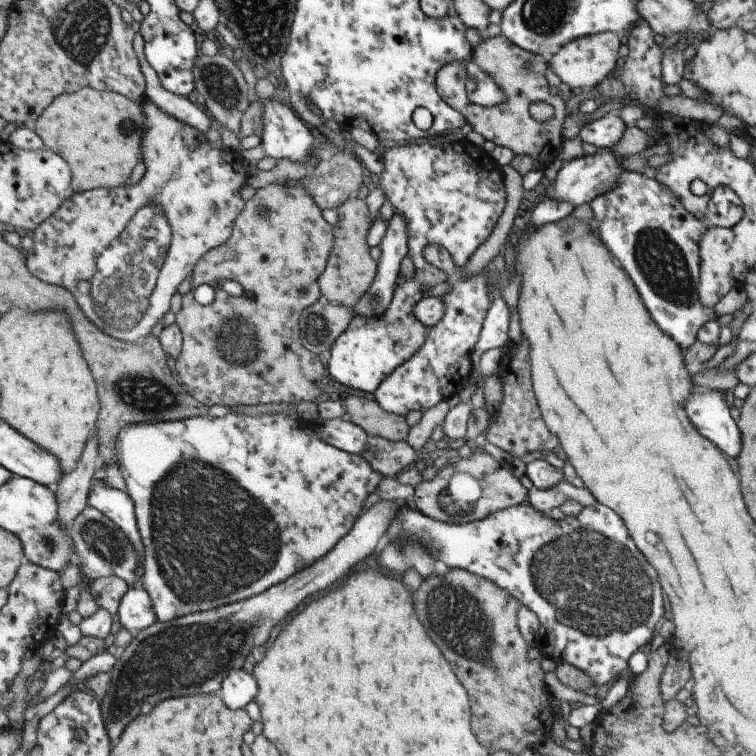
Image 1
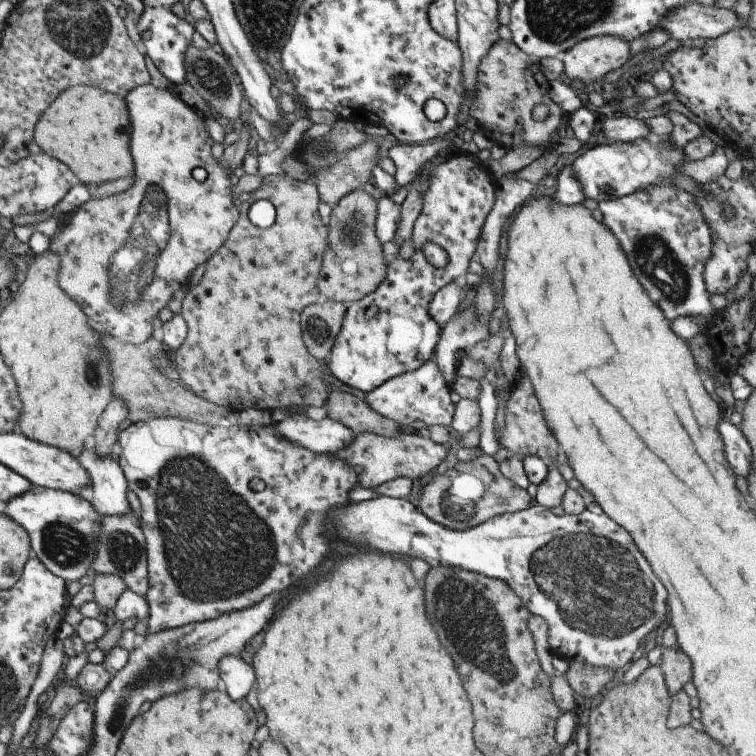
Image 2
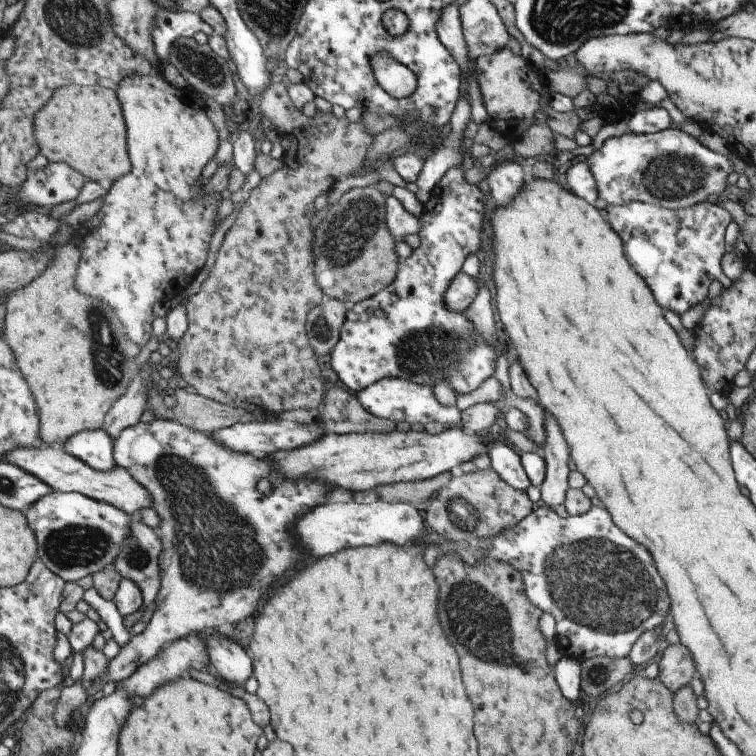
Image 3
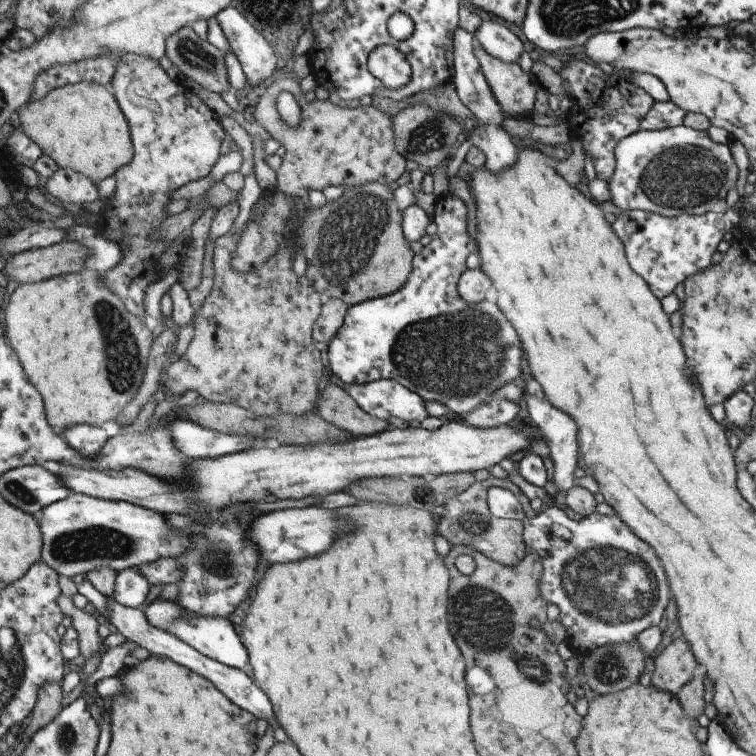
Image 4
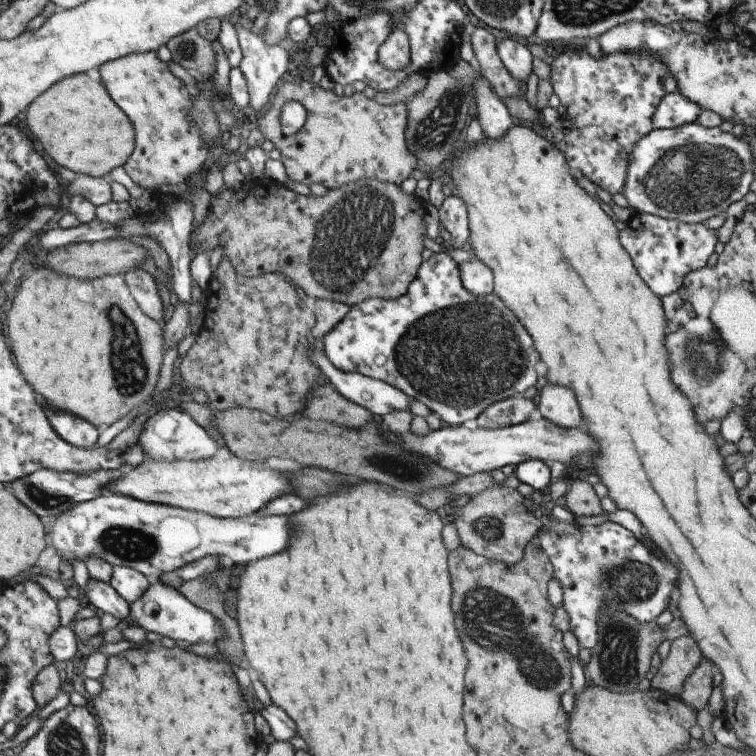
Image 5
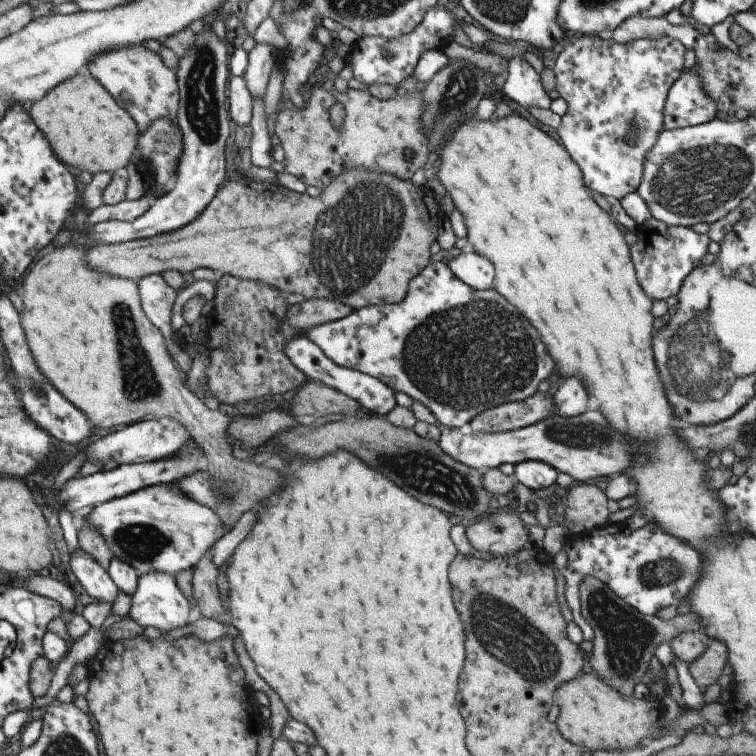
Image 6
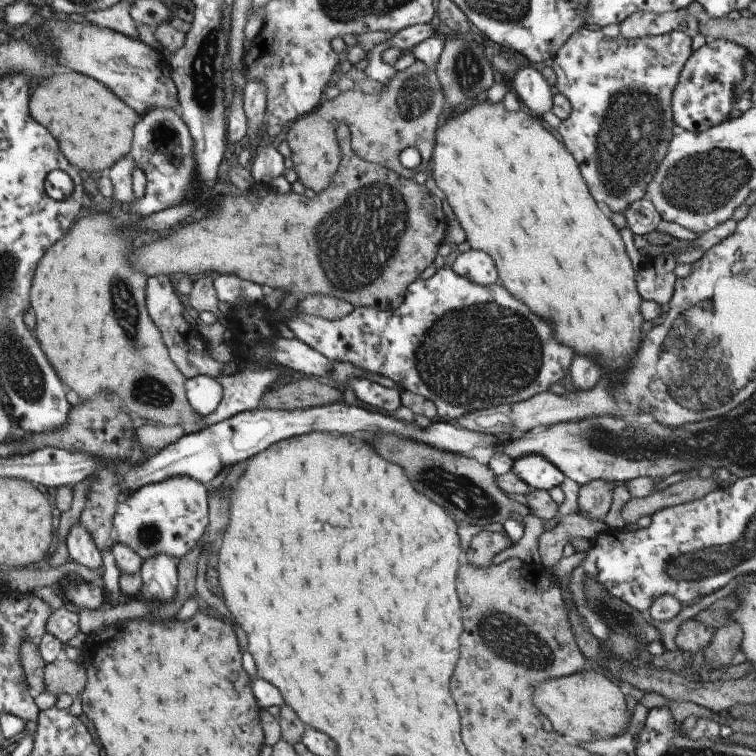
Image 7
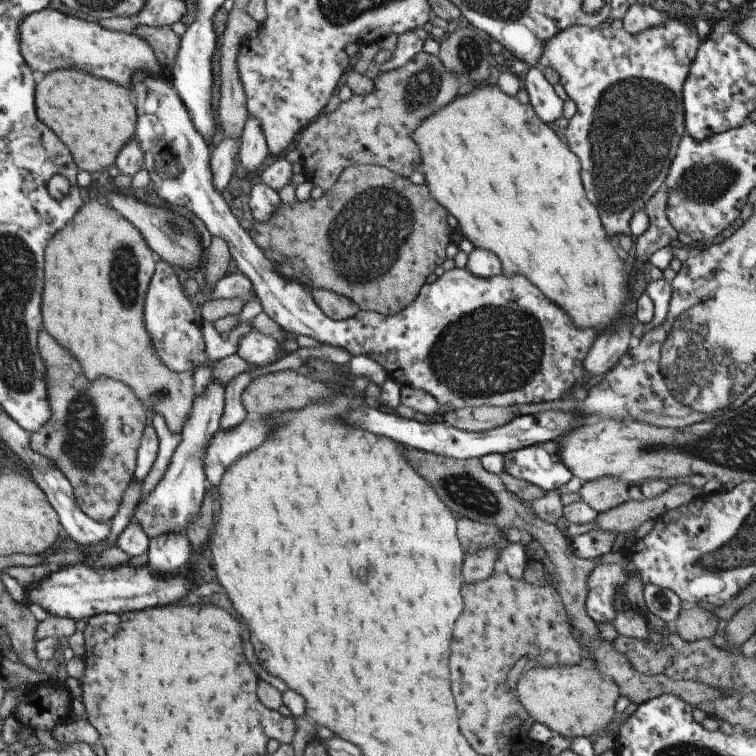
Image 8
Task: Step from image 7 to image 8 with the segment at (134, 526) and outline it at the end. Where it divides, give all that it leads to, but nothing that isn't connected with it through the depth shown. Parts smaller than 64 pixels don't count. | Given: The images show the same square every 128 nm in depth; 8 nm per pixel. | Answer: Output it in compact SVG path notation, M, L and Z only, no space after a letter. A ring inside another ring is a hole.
M209 382L201 396L194 396L191 410L180 430L180 441L170 456L170 461L155 488L139 502L132 516L133 522L145 532L148 539L161 534L184 532L185 526L199 514L201 499L210 489L203 474L203 450L207 440L217 432L218 422L224 407L224 387Z

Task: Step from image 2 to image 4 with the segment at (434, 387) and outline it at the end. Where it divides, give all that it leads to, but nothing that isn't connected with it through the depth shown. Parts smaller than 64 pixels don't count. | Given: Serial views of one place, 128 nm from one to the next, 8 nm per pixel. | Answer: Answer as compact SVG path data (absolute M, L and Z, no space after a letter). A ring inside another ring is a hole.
M391 379L347 384L343 390L365 414L384 421L387 418L399 418L407 423L421 422L427 417L425 401Z

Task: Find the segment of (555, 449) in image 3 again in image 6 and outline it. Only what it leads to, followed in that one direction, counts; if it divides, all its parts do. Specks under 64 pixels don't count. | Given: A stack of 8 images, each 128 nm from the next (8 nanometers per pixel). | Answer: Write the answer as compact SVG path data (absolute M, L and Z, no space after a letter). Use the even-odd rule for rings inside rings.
M567 378L552 396L557 416L577 416L587 408L587 394L575 378Z

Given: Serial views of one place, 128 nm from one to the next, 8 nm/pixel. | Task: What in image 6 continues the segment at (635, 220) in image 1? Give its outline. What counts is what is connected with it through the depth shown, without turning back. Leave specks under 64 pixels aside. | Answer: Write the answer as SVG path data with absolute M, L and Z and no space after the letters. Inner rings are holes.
M645 220L636 232L635 242L628 246L634 266L637 284L645 290L651 300L671 301L677 294L681 281L693 268L700 265L703 254L707 252L709 237L696 234L691 228L662 225L661 221Z

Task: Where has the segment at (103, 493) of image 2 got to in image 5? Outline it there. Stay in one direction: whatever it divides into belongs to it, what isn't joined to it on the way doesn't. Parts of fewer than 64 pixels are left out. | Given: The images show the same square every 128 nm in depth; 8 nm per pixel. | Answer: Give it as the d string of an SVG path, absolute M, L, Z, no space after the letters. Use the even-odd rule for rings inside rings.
M39 399L39 404L43 408L47 422L59 438L62 438L71 446L82 449L92 449L95 446L99 430L91 426L89 422L77 418L77 416L65 412L65 410L53 410L53 406L47 406L45 400Z

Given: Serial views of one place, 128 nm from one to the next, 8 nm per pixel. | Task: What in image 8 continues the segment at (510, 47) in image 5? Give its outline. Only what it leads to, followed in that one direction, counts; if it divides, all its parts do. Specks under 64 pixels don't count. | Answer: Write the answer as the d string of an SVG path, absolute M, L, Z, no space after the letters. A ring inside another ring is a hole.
M531 67L524 78L523 85L529 98L528 104L532 106L541 122L553 123L561 118L563 101L555 94L540 69Z

